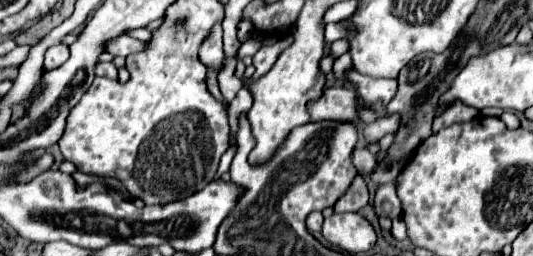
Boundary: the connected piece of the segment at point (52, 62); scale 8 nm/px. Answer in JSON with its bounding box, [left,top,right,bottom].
[44,44,68,70]

